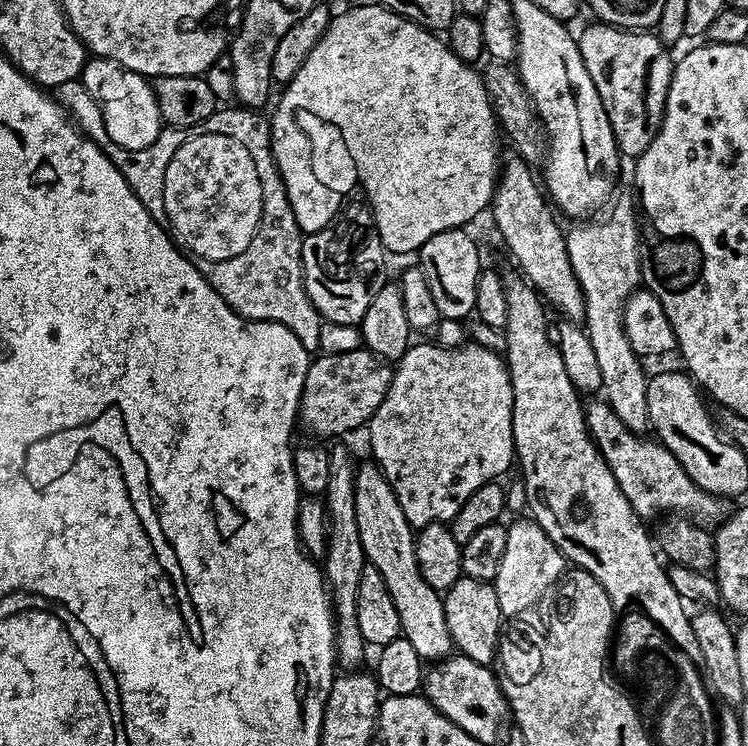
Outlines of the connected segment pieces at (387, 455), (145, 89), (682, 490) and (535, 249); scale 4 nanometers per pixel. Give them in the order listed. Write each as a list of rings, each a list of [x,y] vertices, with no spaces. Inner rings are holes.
[[[435,342],[429,344],[420,344],[409,347],[408,351],[400,357],[395,365],[390,390],[386,390],[386,398],[382,398],[382,406],[373,414],[372,419],[366,425],[368,432],[368,444],[372,447],[371,459],[374,461],[380,473],[386,478],[390,490],[398,498],[398,506],[402,506],[402,514],[412,523],[413,529],[419,530],[427,524],[444,524],[462,510],[462,506],[484,484],[491,484],[500,476],[508,467],[514,464],[514,449],[512,447],[512,383],[508,377],[508,369],[505,361],[497,353],[484,349],[478,344],[465,342],[459,348],[441,348]]]
[[[91,57],[84,65],[81,84],[86,86],[91,97],[100,103],[103,122],[110,138],[122,150],[137,152],[153,145],[164,127],[163,116],[153,92],[151,81],[136,71],[124,68],[114,59]]]
[[[603,398],[589,400],[592,401],[587,401],[584,409],[588,433],[595,440],[596,449],[600,451],[602,458],[606,458],[622,494],[626,494],[630,506],[634,506],[634,510],[641,518],[656,515],[659,517],[667,513],[683,513],[692,518],[705,516],[708,520],[720,522],[729,515],[729,501],[703,492],[690,478],[690,474],[682,470],[678,458],[674,458],[674,454],[670,454],[670,450],[666,450],[663,444],[647,435],[630,431],[622,422],[622,418],[614,414],[607,400]]]
[[[517,154],[510,155],[505,166],[501,167],[495,194],[492,196],[490,205],[490,213],[492,218],[500,230],[500,234],[508,246],[511,254],[518,262],[523,274],[523,277],[528,280],[529,284],[537,290],[541,297],[552,307],[552,305],[565,316],[564,318],[571,323],[581,323],[585,316],[585,296],[582,294],[581,284],[574,274],[572,265],[570,264],[569,252],[566,250],[567,237],[563,229],[559,228],[557,222],[550,214],[551,207],[549,206],[547,197],[532,174],[533,167],[526,163],[525,160]]]

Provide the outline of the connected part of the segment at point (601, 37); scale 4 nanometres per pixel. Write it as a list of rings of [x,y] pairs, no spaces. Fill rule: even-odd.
[[[592,22],[589,28],[578,32],[578,43],[586,74],[590,74],[590,82],[594,82],[594,90],[598,90],[598,98],[602,98],[602,106],[610,118],[610,127],[616,139],[618,152],[624,158],[641,156],[646,146],[654,142],[662,126],[664,103],[672,81],[674,56],[668,53],[671,51],[660,41],[659,35],[651,31],[613,28],[611,24],[603,22]]]

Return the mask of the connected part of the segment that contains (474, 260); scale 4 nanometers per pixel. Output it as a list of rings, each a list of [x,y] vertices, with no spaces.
[[[451,228],[442,234],[434,234],[434,238],[427,240],[418,250],[419,267],[424,269],[426,280],[430,282],[430,294],[434,294],[434,302],[446,320],[463,321],[476,307],[476,287],[482,263],[475,242],[466,233],[459,228]]]

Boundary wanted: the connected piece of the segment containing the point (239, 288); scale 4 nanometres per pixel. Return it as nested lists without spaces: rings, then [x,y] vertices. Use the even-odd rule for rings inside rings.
[[[232,106],[219,107],[206,122],[201,124],[200,130],[201,133],[222,134],[229,138],[234,138],[235,141],[246,146],[246,150],[251,152],[251,161],[254,162],[254,167],[258,172],[258,180],[261,182],[262,188],[261,220],[257,227],[257,232],[253,236],[253,240],[242,254],[238,254],[237,257],[224,261],[208,261],[199,258],[195,261],[196,269],[204,275],[206,282],[210,282],[212,289],[239,316],[245,316],[247,320],[278,322],[291,330],[294,338],[298,338],[302,342],[302,346],[307,352],[310,354],[319,353],[320,343],[318,342],[318,334],[322,331],[322,318],[318,314],[314,302],[310,302],[310,298],[306,294],[304,271],[302,270],[302,246],[304,245],[305,233],[301,232],[298,226],[298,218],[294,216],[290,198],[286,194],[286,186],[282,182],[282,174],[278,170],[276,159],[272,153],[271,121],[267,115],[255,109],[249,109],[243,106],[235,106],[236,108],[228,107]]]

